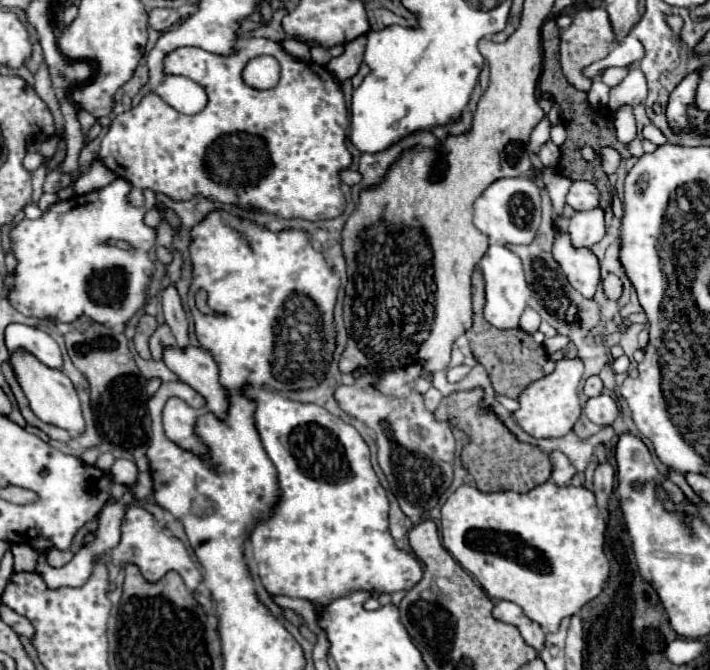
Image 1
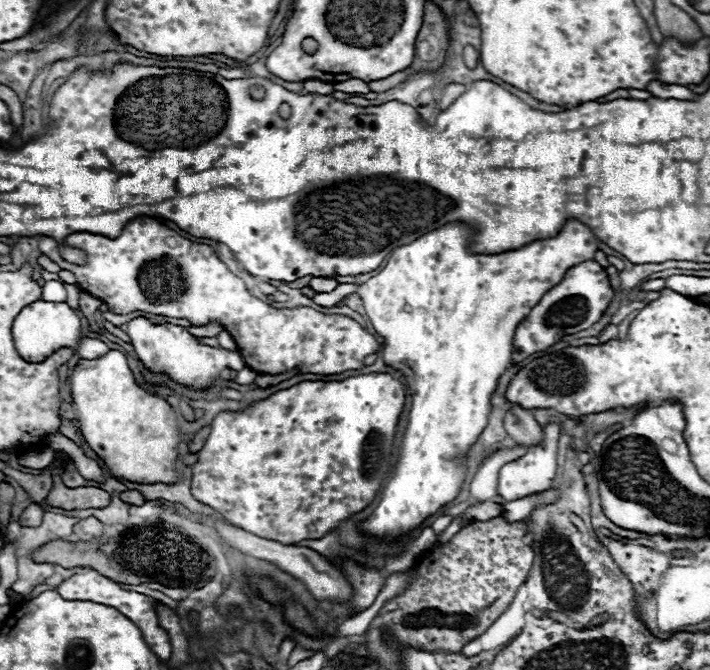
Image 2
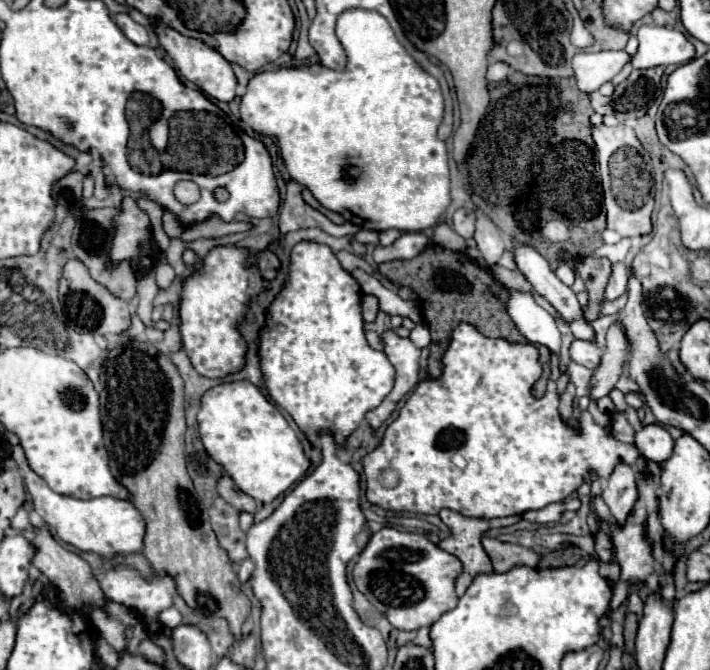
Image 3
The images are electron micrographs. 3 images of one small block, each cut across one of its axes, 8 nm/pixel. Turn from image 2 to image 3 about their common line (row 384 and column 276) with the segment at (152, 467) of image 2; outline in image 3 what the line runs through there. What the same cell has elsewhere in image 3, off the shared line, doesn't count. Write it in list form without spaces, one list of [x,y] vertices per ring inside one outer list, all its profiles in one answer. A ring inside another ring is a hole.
[[[364,8],[344,10],[338,16],[338,22],[336,22],[336,36],[340,38],[340,44],[344,46],[346,58],[348,58],[344,70],[330,70],[330,68],[320,66],[320,64],[302,64],[302,66],[296,66],[296,68],[280,68],[280,70],[256,74],[248,82],[248,90],[246,90],[246,94],[242,96],[242,102],[240,102],[242,122],[246,122],[254,132],[258,132],[262,136],[276,138],[282,160],[284,160],[284,166],[286,166],[290,178],[296,180],[298,184],[302,184],[304,188],[308,188],[312,192],[312,196],[326,210],[342,214],[348,222],[352,222],[360,228],[366,228],[366,230],[376,230],[376,232],[382,232],[382,230],[388,230],[388,228],[396,228],[400,232],[422,232],[426,228],[436,226],[436,220],[440,220],[444,210],[450,206],[448,150],[446,150],[446,144],[442,140],[438,140],[438,136],[436,136],[436,130],[438,130],[438,126],[442,122],[442,114],[444,114],[444,102],[442,102],[442,92],[440,92],[438,80],[432,74],[428,74],[408,54],[408,50],[396,40],[396,34],[390,28],[388,20],[374,10],[364,10]]]

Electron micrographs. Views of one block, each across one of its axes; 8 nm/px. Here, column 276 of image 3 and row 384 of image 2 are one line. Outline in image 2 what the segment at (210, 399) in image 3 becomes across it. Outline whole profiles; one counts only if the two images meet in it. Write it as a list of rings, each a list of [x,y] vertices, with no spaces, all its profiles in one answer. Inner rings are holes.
[[[568,218],[566,224],[562,226],[562,230],[554,236],[554,238],[546,238],[546,240],[534,240],[530,242],[528,246],[522,246],[518,250],[510,250],[510,252],[502,252],[502,254],[472,254],[470,252],[470,244],[474,240],[474,228],[468,226],[468,224],[460,224],[460,222],[452,222],[452,224],[444,224],[442,228],[436,228],[424,236],[420,236],[418,240],[410,242],[410,244],[404,244],[400,248],[396,248],[388,260],[388,264],[374,276],[370,278],[366,284],[362,286],[356,286],[355,284],[339,285],[335,290],[330,293],[318,293],[314,296],[313,300],[316,304],[323,307],[332,307],[336,303],[343,300],[347,294],[357,292],[362,296],[364,300],[364,308],[366,308],[366,314],[374,326],[374,330],[384,336],[384,342],[386,342],[386,348],[384,348],[384,360],[386,364],[390,364],[392,368],[396,370],[402,370],[406,372],[406,378],[408,378],[408,390],[410,390],[410,410],[402,417],[407,417],[407,424],[402,432],[402,436],[399,438],[398,455],[396,460],[396,470],[392,474],[392,478],[388,480],[388,484],[382,488],[382,494],[380,494],[380,506],[374,510],[374,514],[362,522],[362,530],[372,534],[374,538],[378,540],[396,540],[404,534],[408,534],[412,528],[420,526],[430,514],[434,514],[440,506],[452,502],[462,484],[464,484],[464,476],[466,476],[466,450],[478,440],[478,436],[482,434],[482,430],[486,428],[488,424],[488,414],[490,414],[490,396],[492,392],[496,390],[496,382],[498,378],[502,376],[502,372],[506,370],[506,364],[512,360],[512,340],[514,340],[514,332],[518,328],[518,324],[530,314],[530,310],[538,304],[538,300],[550,290],[554,288],[556,284],[562,282],[566,270],[570,270],[572,266],[584,262],[584,260],[592,260],[594,258],[594,252],[598,250],[598,244],[600,240],[594,236],[594,232],[582,224],[580,220],[576,218]]]

